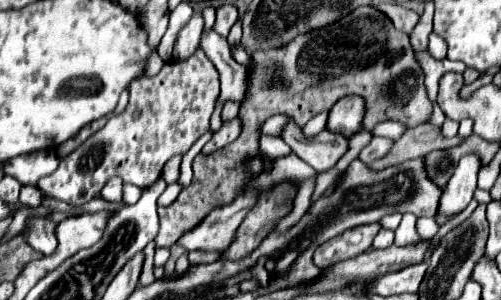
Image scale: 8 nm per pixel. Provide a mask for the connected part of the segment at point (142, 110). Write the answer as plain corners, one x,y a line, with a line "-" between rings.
201,48
183,62
169,62
157,76
135,80
129,88
127,108
111,116
105,128
95,132
83,146
61,158
57,170
41,178
35,186
43,196
71,206
87,204
115,174
127,184
147,188
161,176
171,156
185,154
191,144
209,130
217,96
219,72

